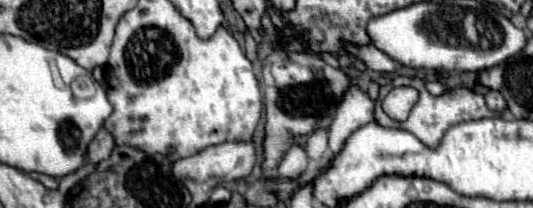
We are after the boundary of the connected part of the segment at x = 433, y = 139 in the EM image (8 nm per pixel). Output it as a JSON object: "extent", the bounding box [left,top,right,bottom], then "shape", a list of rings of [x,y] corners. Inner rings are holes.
{"extent":[376,76,504,148],"shape":[[[398,76],[394,78],[388,86],[382,86],[380,88],[380,96],[376,100],[376,122],[380,126],[386,126],[386,128],[398,128],[398,130],[406,130],[410,134],[414,134],[422,144],[426,144],[428,148],[436,148],[442,140],[442,136],[446,134],[446,130],[458,122],[466,122],[466,120],[480,120],[480,118],[494,118],[494,116],[502,116],[504,112],[492,112],[490,108],[486,108],[486,102],[484,102],[484,96],[474,92],[474,90],[468,90],[464,86],[456,86],[456,88],[446,88],[440,96],[432,96],[426,88],[424,88],[424,80],[420,78],[406,78],[406,76]],[[394,86],[412,86],[418,90],[418,102],[414,104],[410,116],[404,120],[404,122],[396,122],[392,120],[390,116],[384,114],[382,110],[382,100],[384,96],[394,88]]]}

